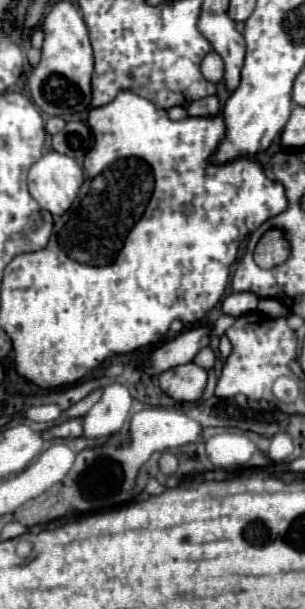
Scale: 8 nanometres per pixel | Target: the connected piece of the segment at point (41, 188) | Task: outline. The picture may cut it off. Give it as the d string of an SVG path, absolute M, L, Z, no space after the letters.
M46 152L28 174L28 188L34 200L52 214L64 214L80 192L84 172L78 162L58 152Z

